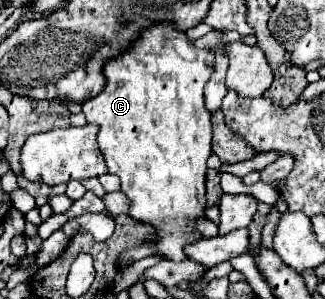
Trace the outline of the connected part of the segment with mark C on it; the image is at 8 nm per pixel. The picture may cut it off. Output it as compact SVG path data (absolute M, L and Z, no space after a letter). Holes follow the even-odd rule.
M156 22L138 32L130 48L104 62L104 90L82 104L82 112L90 124L98 124L98 148L106 160L108 172L116 174L122 182L122 192L132 200L130 216L148 222L156 228L152 240L158 244L158 254L168 260L186 260L184 246L196 242L202 234L194 228L194 218L202 216L206 206L204 180L206 160L212 154L212 122L210 112L204 108L204 86L214 72L214 54L208 48L196 48L186 32L178 30L174 22ZM162 234L174 234L174 240L162 242Z

